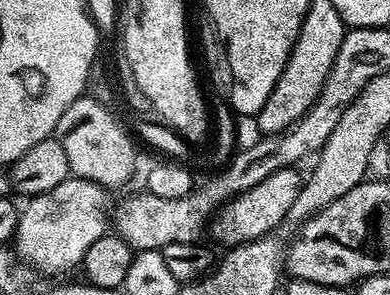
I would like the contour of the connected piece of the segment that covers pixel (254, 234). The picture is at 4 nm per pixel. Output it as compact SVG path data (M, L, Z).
M295 167L273 171L273 175L261 179L261 183L257 183L257 187L230 197L215 212L213 224L209 229L209 237L220 241L223 247L230 247L244 245L267 233L276 232L280 228L278 225L282 226L286 222L289 207L293 207L293 199L297 199L303 186L305 177L302 172L299 174L299 171Z

